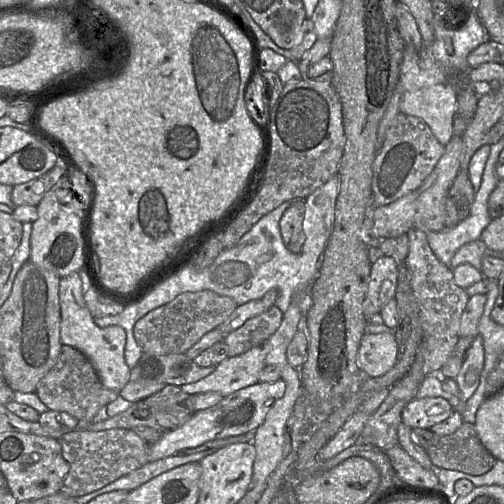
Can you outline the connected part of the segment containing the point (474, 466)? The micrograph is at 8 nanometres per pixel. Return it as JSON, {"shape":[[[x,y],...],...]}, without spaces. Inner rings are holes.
{"shape":[[[463,422],[450,435],[434,435],[426,452],[439,468],[479,476],[490,471],[496,462],[480,441],[474,423]]]}

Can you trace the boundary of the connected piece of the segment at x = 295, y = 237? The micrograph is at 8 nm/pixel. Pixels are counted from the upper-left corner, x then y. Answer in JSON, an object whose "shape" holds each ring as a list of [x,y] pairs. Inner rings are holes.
{"shape":[[[294,200],[283,213],[280,222],[280,233],[285,246],[293,253],[300,253],[305,242],[303,220],[306,205],[304,200]]]}

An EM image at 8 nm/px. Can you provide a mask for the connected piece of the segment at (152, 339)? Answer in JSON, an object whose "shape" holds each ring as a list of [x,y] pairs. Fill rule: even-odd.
{"shape":[[[211,290],[183,292],[157,307],[134,325],[134,337],[143,353],[154,355],[186,353],[207,332],[219,327],[236,309],[236,302]]]}

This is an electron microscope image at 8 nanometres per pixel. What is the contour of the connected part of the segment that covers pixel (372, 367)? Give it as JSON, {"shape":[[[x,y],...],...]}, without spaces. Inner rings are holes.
{"shape":[[[393,332],[365,333],[358,350],[358,368],[368,378],[390,371],[398,359],[398,346]]]}

